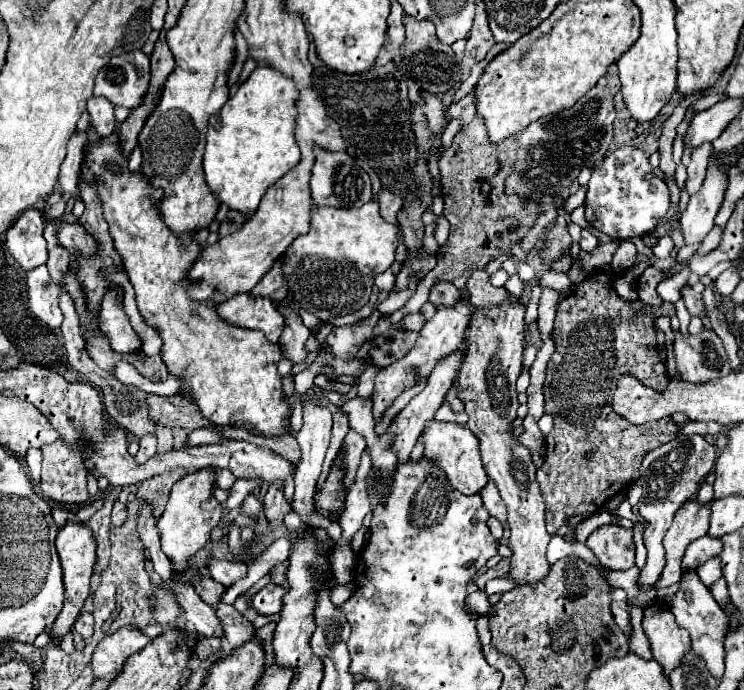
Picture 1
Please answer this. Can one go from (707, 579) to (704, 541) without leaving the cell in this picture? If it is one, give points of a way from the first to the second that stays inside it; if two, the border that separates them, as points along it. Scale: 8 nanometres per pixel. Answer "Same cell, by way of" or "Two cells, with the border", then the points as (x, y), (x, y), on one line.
Two cells, with the border (697, 573), (701, 564), (704, 564), (711, 558), (715, 558), (715, 556), (719, 557)

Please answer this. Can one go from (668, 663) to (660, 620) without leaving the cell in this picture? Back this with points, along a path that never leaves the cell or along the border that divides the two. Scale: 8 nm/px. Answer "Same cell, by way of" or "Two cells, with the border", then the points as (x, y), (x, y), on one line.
Same cell, by way of (668, 642)

